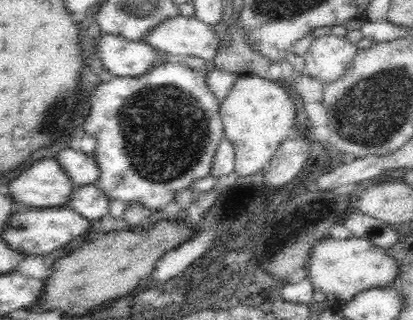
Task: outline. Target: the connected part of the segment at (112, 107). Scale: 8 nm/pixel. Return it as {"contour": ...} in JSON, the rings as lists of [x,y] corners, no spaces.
{"contour":[[[170,58],[158,61],[150,70],[137,77],[116,76],[110,82],[97,85],[89,92],[88,106],[90,113],[83,123],[83,130],[86,135],[90,135],[96,139],[96,147],[92,152],[92,158],[96,160],[98,166],[98,180],[93,184],[98,187],[109,199],[120,200],[125,204],[138,202],[145,205],[149,210],[162,210],[170,201],[173,201],[175,192],[179,189],[190,188],[191,184],[199,178],[206,179],[209,177],[210,165],[214,159],[214,155],[218,149],[218,145],[224,138],[223,124],[219,115],[219,102],[216,101],[214,94],[204,84],[202,71],[195,71],[188,67],[181,59]]]}

